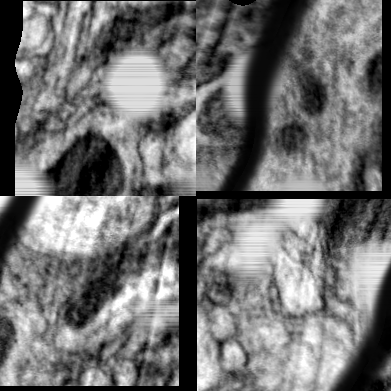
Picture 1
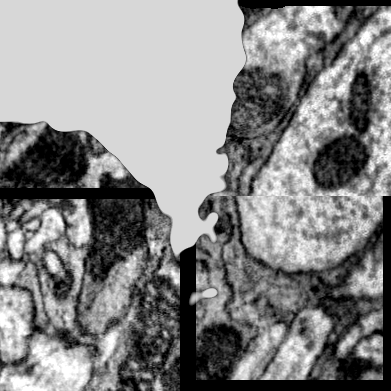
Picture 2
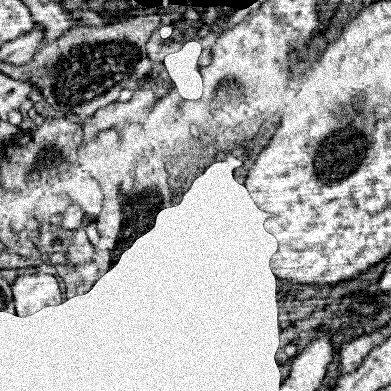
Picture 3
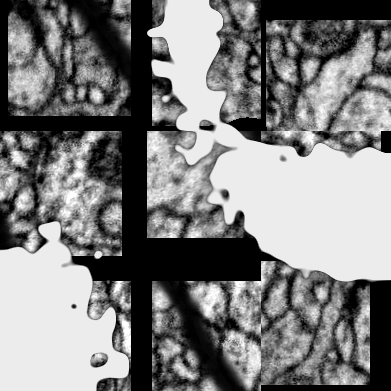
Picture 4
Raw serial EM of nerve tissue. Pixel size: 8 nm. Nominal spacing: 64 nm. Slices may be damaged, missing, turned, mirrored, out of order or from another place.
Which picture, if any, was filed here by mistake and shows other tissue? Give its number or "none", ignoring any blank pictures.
4

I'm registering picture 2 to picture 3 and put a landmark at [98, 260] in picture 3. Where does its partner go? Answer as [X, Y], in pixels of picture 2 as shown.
[74, 266]

